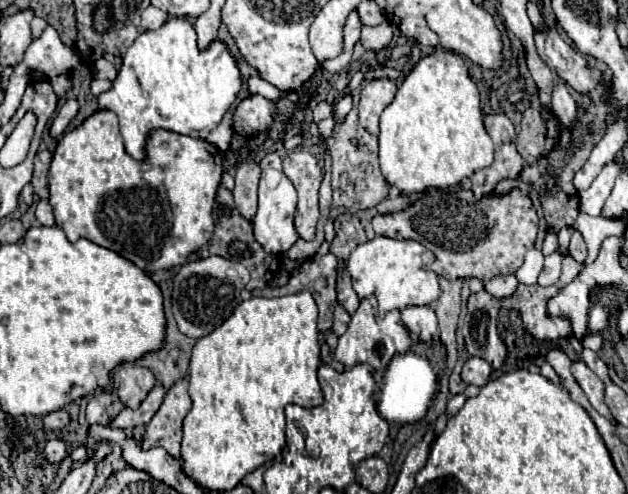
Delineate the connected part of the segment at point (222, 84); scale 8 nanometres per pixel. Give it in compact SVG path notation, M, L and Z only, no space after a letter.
M170 18L158 30L142 32L134 40L134 44L124 54L122 68L118 70L118 76L112 82L112 88L98 96L98 110L110 110L118 116L126 152L134 160L146 160L148 158L146 142L150 138L150 132L162 128L162 130L186 134L192 138L206 138L220 124L226 110L234 104L240 88L242 88L240 72L226 44L216 40L206 52L198 52L196 32L192 22L182 18Z

